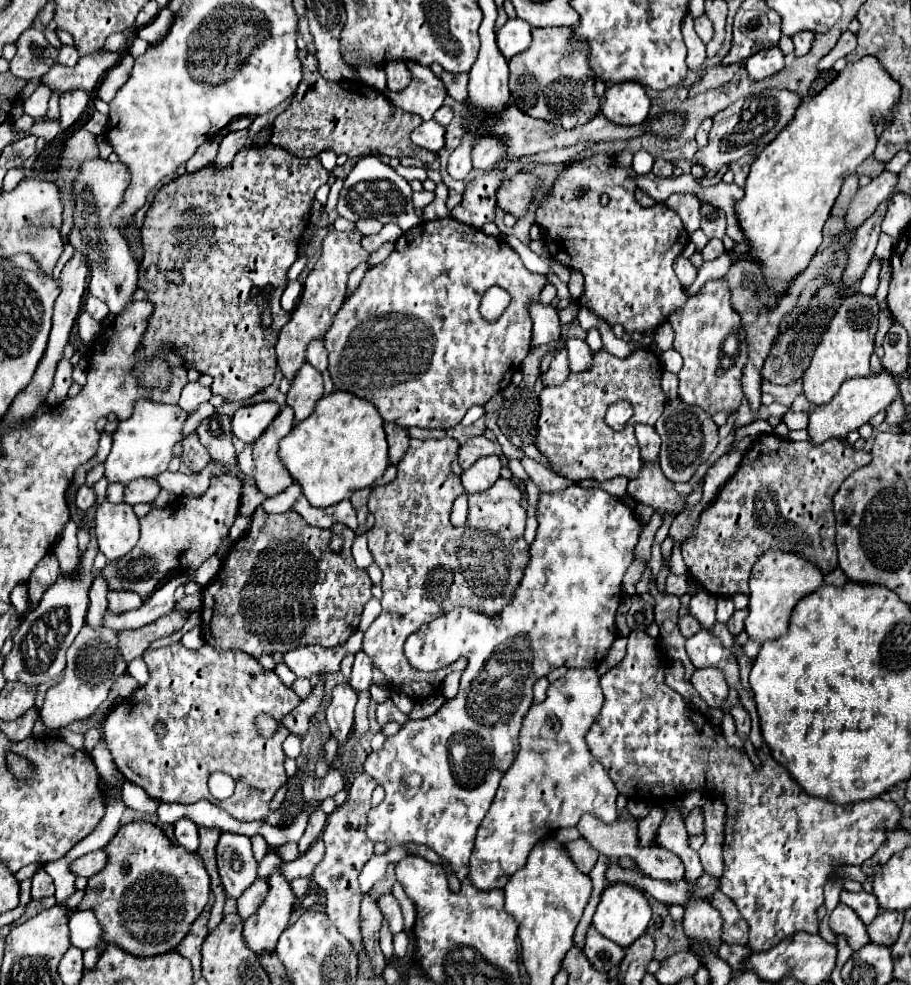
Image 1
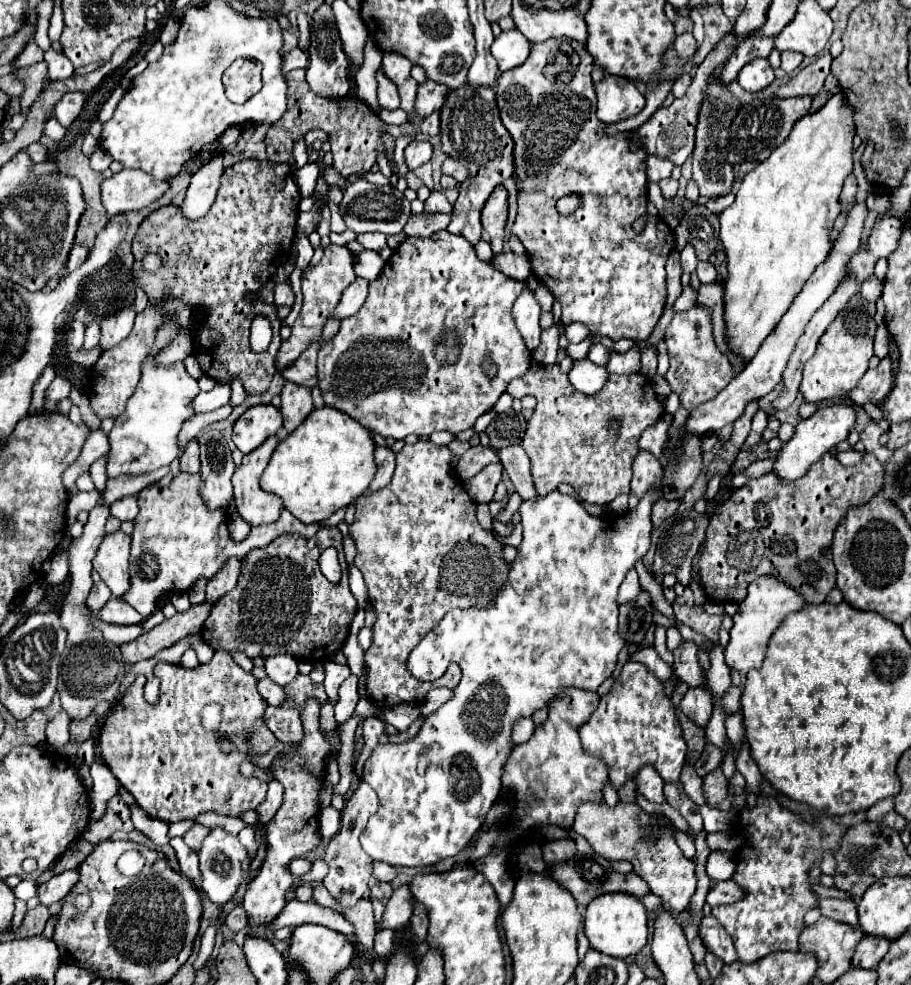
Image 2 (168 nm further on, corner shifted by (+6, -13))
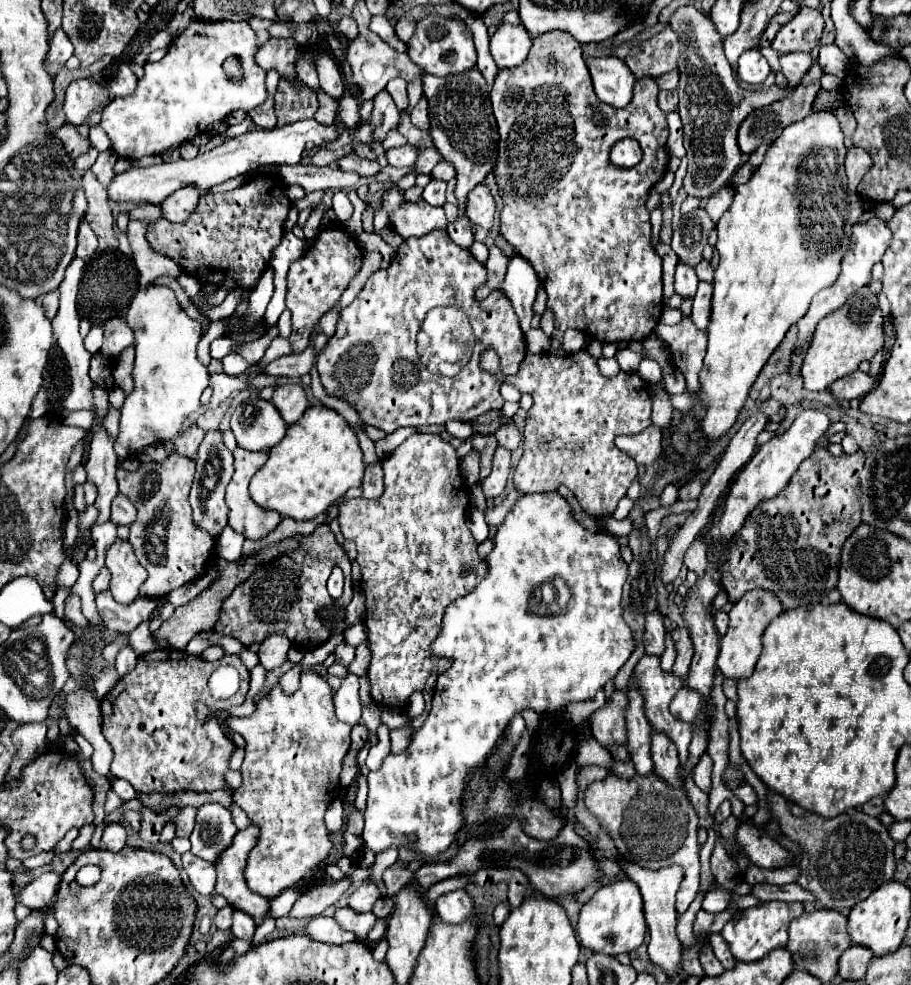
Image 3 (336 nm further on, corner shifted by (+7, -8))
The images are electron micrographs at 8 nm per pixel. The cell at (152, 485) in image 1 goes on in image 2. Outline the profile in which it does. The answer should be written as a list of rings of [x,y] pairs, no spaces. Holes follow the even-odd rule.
[[[126,496],[126,498],[116,500],[116,502],[110,506],[110,512],[112,512],[112,516],[118,518],[118,520],[134,520],[136,514],[138,514],[136,496]]]

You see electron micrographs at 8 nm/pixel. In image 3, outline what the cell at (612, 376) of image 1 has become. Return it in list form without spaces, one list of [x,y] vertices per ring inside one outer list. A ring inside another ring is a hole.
[[[493,349],[481,355],[485,371],[533,397],[523,433],[523,457],[513,475],[515,487],[521,493],[539,493],[567,485],[579,505],[589,515],[599,517],[615,511],[617,501],[625,497],[627,487],[637,475],[635,461],[617,449],[615,437],[637,435],[651,425],[651,385],[639,373],[625,371],[607,379],[599,373],[595,361],[587,351],[563,357],[527,353],[515,375],[503,375],[499,355]]]

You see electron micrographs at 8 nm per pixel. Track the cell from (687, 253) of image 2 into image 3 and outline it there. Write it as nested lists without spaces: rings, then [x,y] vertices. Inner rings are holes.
[[[677,263],[677,273],[675,273],[675,293],[681,297],[693,297],[697,291],[697,273],[691,265]]]

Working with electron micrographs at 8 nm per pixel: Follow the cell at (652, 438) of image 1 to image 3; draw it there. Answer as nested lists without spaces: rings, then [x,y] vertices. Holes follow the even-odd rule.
[[[661,385],[655,387],[653,391],[653,413],[651,413],[651,423],[659,429],[667,429],[671,425],[671,415],[673,415],[673,405],[667,397],[665,391],[661,391]]]

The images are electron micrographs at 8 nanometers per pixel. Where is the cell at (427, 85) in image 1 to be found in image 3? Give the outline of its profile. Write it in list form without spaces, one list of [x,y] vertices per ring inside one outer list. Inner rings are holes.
[[[391,79],[385,89],[391,93],[397,109],[403,111],[407,107],[407,103],[409,103],[409,97],[407,97],[407,81],[403,81],[403,79]]]

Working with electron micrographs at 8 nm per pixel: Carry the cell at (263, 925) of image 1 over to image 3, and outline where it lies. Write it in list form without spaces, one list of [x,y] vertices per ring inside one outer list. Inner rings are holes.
[[[313,671],[301,673],[301,685],[295,695],[287,697],[281,687],[275,685],[269,695],[257,701],[257,711],[253,715],[231,717],[227,719],[227,725],[231,731],[245,739],[245,761],[241,767],[243,783],[233,793],[233,799],[249,815],[251,823],[259,825],[261,829],[259,843],[247,859],[245,881],[253,893],[275,899],[283,889],[297,885],[305,875],[309,875],[331,849],[331,839],[323,823],[323,815],[339,791],[339,771],[351,745],[351,725],[337,719],[331,687]]]

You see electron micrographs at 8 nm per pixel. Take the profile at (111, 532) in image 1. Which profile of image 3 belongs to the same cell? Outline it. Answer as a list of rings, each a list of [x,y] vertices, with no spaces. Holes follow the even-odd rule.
[[[115,539],[115,543],[105,553],[105,565],[111,571],[109,591],[115,601],[131,603],[139,595],[141,583],[147,579],[147,571],[139,565],[131,543],[123,539]]]

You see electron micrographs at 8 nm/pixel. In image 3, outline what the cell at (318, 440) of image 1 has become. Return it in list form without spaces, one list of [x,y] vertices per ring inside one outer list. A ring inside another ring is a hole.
[[[315,405],[301,421],[289,425],[283,441],[269,449],[269,461],[251,479],[249,491],[257,505],[275,509],[281,517],[309,521],[337,503],[347,489],[361,487],[365,473],[363,453],[355,429],[337,411]]]

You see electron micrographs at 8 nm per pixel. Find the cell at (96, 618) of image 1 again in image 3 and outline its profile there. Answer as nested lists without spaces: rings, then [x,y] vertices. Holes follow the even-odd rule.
[[[103,567],[99,571],[99,575],[93,579],[93,591],[95,591],[95,595],[99,595],[99,593],[103,593],[107,589],[109,589],[109,569]]]

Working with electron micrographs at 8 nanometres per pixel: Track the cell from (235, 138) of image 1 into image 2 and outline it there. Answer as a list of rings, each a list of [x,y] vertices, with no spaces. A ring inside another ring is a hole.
[[[212,158],[208,164],[204,164],[198,172],[192,174],[190,186],[186,190],[186,198],[180,204],[184,218],[198,220],[210,210],[210,206],[214,204],[222,174],[224,174],[222,158]]]

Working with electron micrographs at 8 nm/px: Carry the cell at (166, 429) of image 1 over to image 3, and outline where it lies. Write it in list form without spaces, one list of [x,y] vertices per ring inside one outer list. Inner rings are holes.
[[[151,285],[147,291],[139,291],[125,319],[135,333],[135,389],[121,407],[119,437],[115,439],[115,451],[121,461],[135,457],[149,445],[175,441],[183,433],[187,417],[201,409],[199,397],[209,383],[207,367],[195,355],[203,327],[181,309],[169,287]]]

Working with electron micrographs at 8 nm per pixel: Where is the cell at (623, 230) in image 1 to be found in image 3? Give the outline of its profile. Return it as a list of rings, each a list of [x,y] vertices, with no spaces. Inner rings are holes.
[[[547,31],[539,37],[533,39],[533,47],[527,55],[527,59],[519,65],[519,67],[511,67],[511,69],[501,69],[495,77],[493,89],[491,89],[491,105],[493,105],[493,113],[499,125],[499,159],[497,159],[497,167],[495,167],[495,177],[497,177],[497,185],[499,185],[499,193],[505,201],[505,207],[501,211],[501,235],[515,247],[515,251],[527,259],[533,269],[537,271],[537,277],[541,279],[545,291],[547,291],[547,307],[553,309],[555,313],[555,327],[559,331],[567,331],[567,329],[579,329],[595,339],[599,339],[601,343],[617,343],[617,341],[645,341],[655,325],[659,323],[661,311],[663,311],[663,281],[661,281],[661,257],[657,255],[655,247],[651,245],[651,223],[649,223],[649,211],[645,207],[649,189],[665,175],[667,171],[667,151],[665,151],[665,141],[667,141],[667,121],[665,121],[665,113],[659,109],[657,105],[657,93],[659,87],[655,83],[653,77],[643,77],[637,79],[635,83],[635,93],[633,93],[633,101],[623,107],[623,109],[615,109],[609,107],[605,103],[601,103],[597,99],[597,95],[593,93],[593,83],[591,83],[591,75],[589,69],[585,65],[583,59],[583,51],[581,45],[565,31]],[[631,137],[635,141],[639,141],[641,149],[643,149],[643,159],[635,165],[635,167],[617,167],[611,163],[609,153],[613,149],[613,145],[619,139]]]

